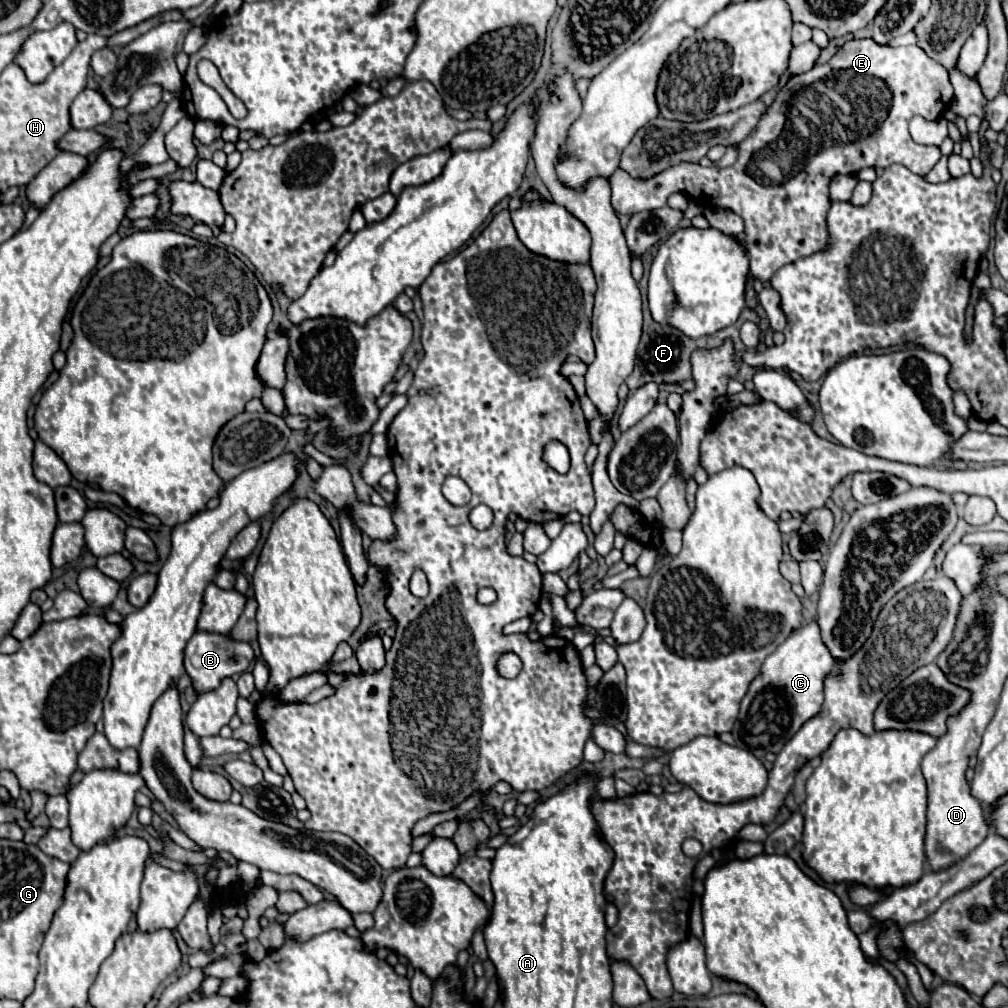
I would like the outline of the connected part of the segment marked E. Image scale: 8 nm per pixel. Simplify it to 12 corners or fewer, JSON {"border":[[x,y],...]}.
{"border":[[846,42],[792,78],[728,168],[616,170],[632,216],[674,192],[744,220],[754,278],[830,244],[836,174],[940,148],[948,72]]}

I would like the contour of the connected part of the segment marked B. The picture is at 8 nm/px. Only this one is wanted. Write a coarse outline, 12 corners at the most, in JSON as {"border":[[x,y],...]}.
{"border":[[196,632],[184,668],[196,694],[248,672],[250,642]]}

